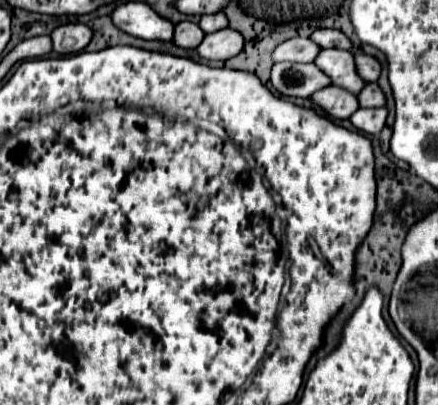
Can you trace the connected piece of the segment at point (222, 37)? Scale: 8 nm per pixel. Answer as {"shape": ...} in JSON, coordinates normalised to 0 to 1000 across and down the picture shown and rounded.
{"shape":[[[511,69],[484,84],[470,84],[466,99],[457,104],[457,114],[447,119],[447,128],[466,143],[466,148],[521,148],[530,138],[539,138],[553,123],[557,104],[553,89],[539,74]]]}

